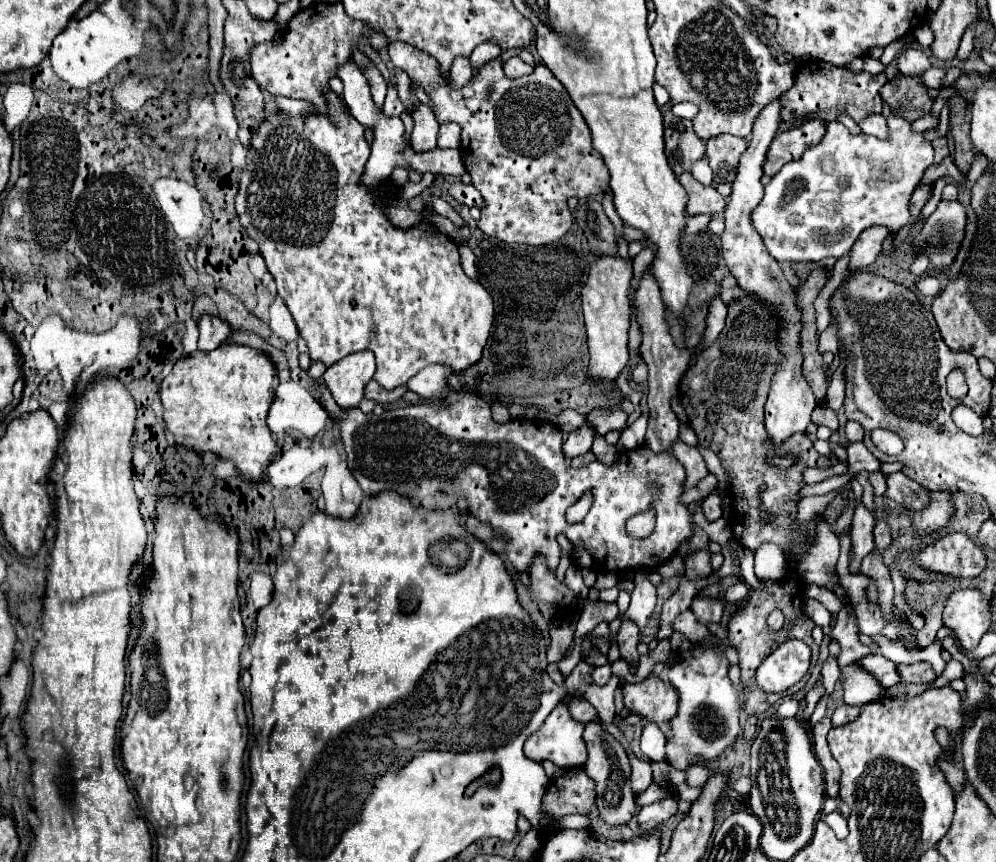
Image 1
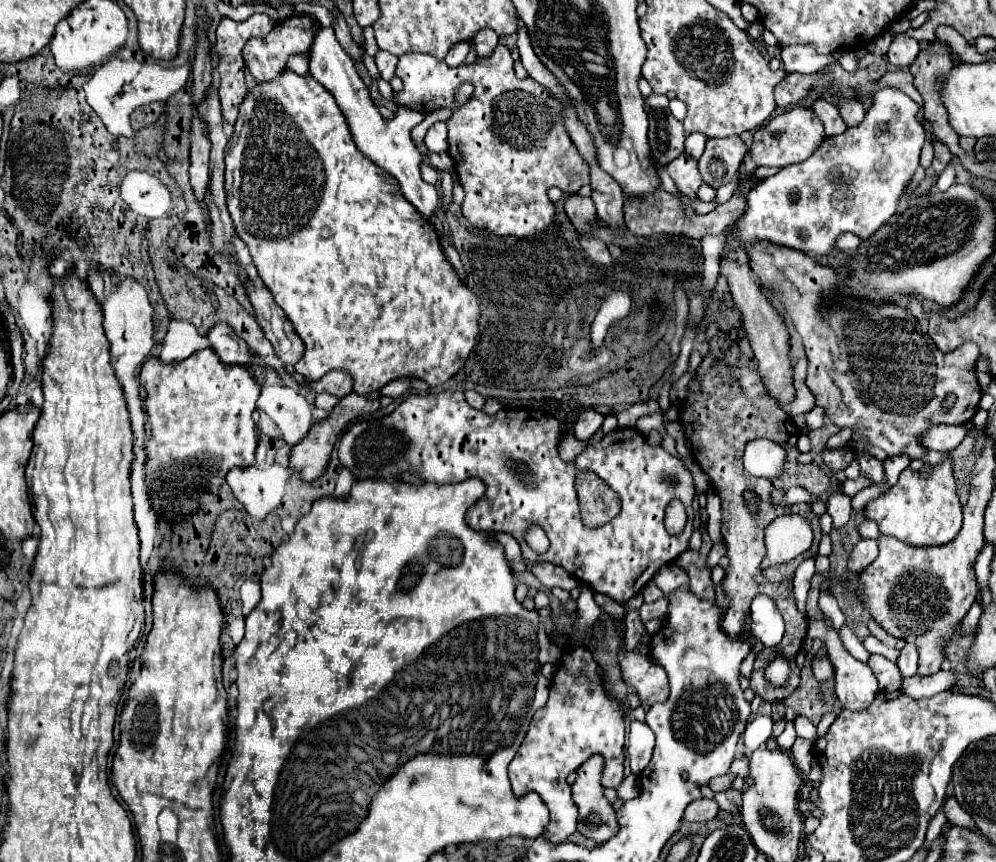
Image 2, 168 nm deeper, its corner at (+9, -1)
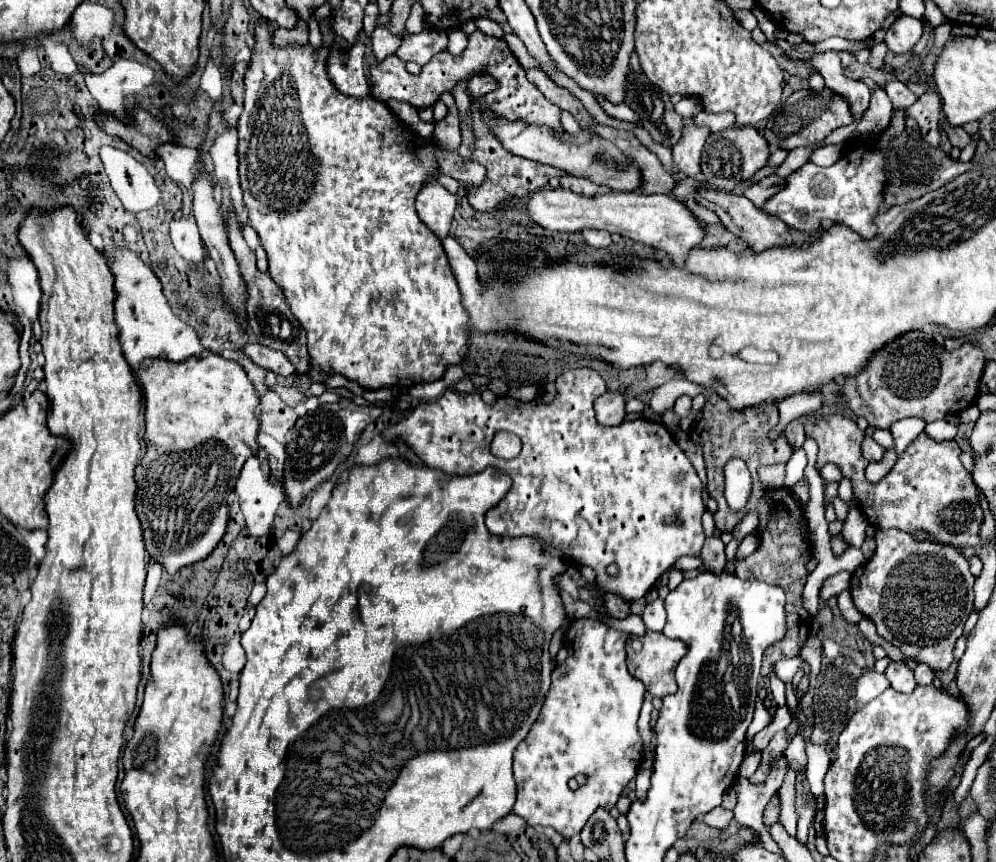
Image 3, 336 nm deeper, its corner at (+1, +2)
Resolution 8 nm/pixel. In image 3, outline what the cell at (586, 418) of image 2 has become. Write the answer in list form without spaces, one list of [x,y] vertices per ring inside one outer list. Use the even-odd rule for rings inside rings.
[[[606,392],[600,398],[596,398],[594,402],[594,410],[596,410],[596,420],[604,426],[614,426],[620,424],[626,418],[624,412],[624,396],[622,392]]]

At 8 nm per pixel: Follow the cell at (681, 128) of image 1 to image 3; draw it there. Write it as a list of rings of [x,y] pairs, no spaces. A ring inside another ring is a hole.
[[[630,72],[628,102],[638,112],[642,126],[650,132],[654,142],[672,148],[684,134],[684,118],[676,114],[670,96],[658,86],[652,86],[644,74]]]

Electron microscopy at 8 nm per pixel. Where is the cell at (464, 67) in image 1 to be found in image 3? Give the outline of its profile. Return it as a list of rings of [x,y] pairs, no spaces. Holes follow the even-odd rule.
[[[462,28],[448,32],[448,52],[452,56],[462,54],[466,50],[466,46],[468,46],[468,36],[466,36],[466,32]]]

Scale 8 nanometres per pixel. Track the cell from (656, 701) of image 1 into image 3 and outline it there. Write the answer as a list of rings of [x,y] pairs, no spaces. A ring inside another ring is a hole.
[[[646,632],[644,636],[638,636],[638,642],[634,642],[634,636],[628,638],[626,642],[626,652],[628,652],[628,670],[634,678],[642,680],[646,690],[652,696],[668,696],[676,692],[676,680],[674,680],[674,670],[680,662],[680,658],[686,654],[686,646],[680,640],[670,640],[664,638],[662,632]]]

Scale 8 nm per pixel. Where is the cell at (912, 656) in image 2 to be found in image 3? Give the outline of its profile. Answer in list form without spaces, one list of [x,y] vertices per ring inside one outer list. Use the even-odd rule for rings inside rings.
[[[918,664],[914,674],[916,674],[918,684],[932,684],[932,680],[934,680],[934,672],[926,664]]]

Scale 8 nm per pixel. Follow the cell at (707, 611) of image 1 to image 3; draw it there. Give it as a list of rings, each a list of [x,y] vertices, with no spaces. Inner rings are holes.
[[[706,538],[700,552],[700,560],[704,568],[712,574],[720,574],[727,564],[725,544],[720,538]]]

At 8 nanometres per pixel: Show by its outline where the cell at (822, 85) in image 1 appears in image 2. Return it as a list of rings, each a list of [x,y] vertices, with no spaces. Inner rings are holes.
[[[786,73],[786,77],[776,85],[774,97],[778,107],[790,107],[806,97],[808,89],[818,83],[818,79],[824,79],[824,73],[814,75],[802,75],[802,73]]]

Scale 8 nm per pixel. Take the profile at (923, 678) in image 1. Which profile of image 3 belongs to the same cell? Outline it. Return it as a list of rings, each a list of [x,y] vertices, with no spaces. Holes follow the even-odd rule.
[[[898,528],[878,530],[874,540],[878,544],[874,556],[864,562],[850,580],[856,610],[866,618],[872,618],[878,634],[898,646],[906,658],[924,662],[934,672],[946,670],[954,660],[954,644],[962,636],[968,614],[974,608],[974,576],[970,572],[968,558],[956,548],[948,548],[930,540],[916,540],[912,534]]]

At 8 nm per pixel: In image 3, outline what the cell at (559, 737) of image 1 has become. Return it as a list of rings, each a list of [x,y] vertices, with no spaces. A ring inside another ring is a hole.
[[[580,618],[570,624],[564,638],[568,658],[554,668],[552,686],[548,698],[544,700],[538,724],[532,726],[528,738],[514,752],[514,780],[518,786],[514,814],[524,818],[530,826],[550,826],[558,834],[572,838],[580,834],[582,826],[596,808],[602,806],[610,810],[618,802],[622,790],[636,774],[634,768],[638,770],[642,758],[636,720],[646,688],[626,668],[626,632],[618,632],[600,620]],[[576,774],[588,774],[588,786],[570,790],[568,780]]]

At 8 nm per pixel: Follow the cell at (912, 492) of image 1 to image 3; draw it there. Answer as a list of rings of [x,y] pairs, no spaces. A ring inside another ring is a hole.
[[[864,438],[864,442],[862,442],[862,454],[864,454],[864,458],[868,460],[868,462],[880,462],[882,458],[884,458],[884,448],[880,446],[880,444],[876,444],[872,438]]]

